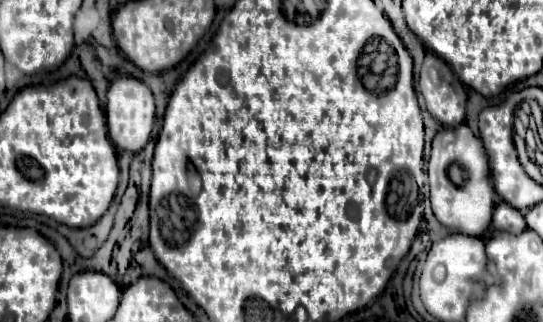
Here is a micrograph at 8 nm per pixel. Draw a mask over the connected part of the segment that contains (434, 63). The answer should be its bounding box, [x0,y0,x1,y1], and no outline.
[418,53,468,129]

